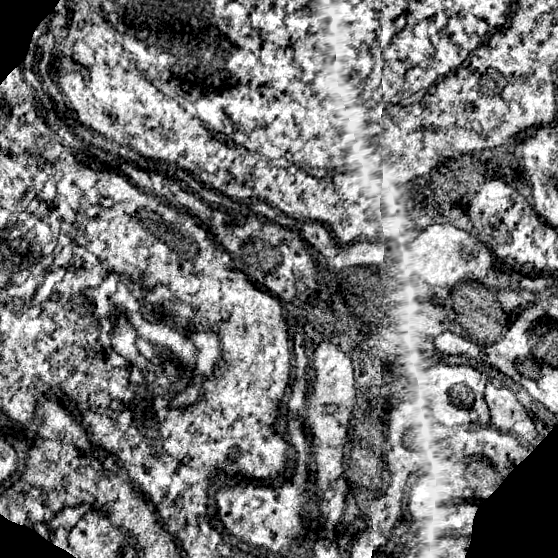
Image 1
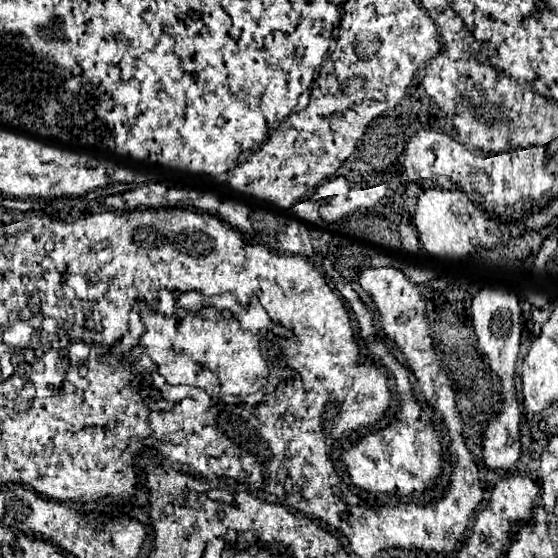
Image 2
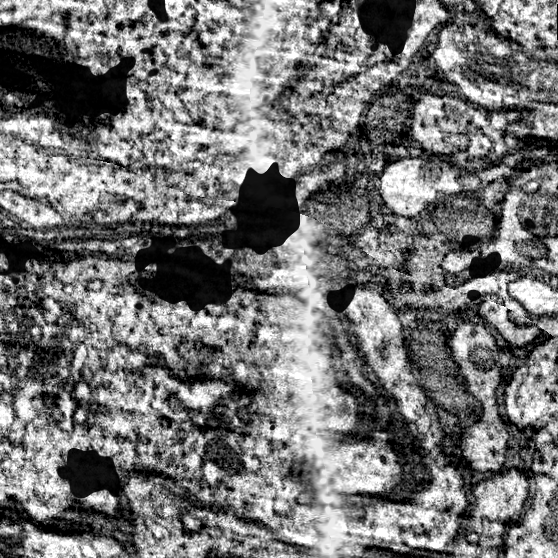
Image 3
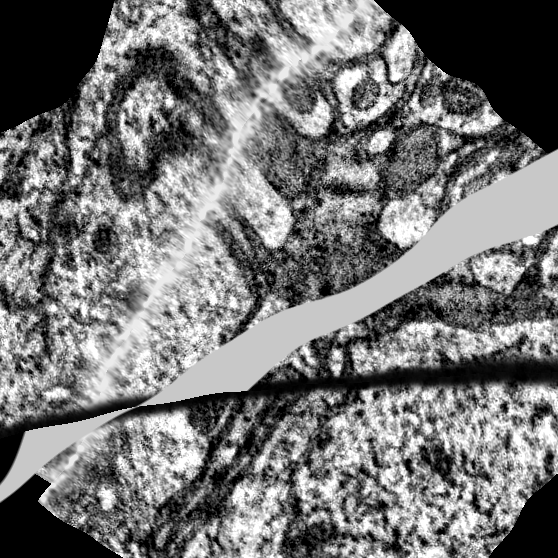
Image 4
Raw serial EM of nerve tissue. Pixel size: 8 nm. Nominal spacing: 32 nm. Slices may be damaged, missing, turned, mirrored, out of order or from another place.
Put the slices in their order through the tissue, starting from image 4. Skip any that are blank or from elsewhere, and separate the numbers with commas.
4, 3, 1, 2

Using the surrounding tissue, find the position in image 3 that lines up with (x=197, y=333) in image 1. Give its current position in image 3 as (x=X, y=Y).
(x=234, y=359)

